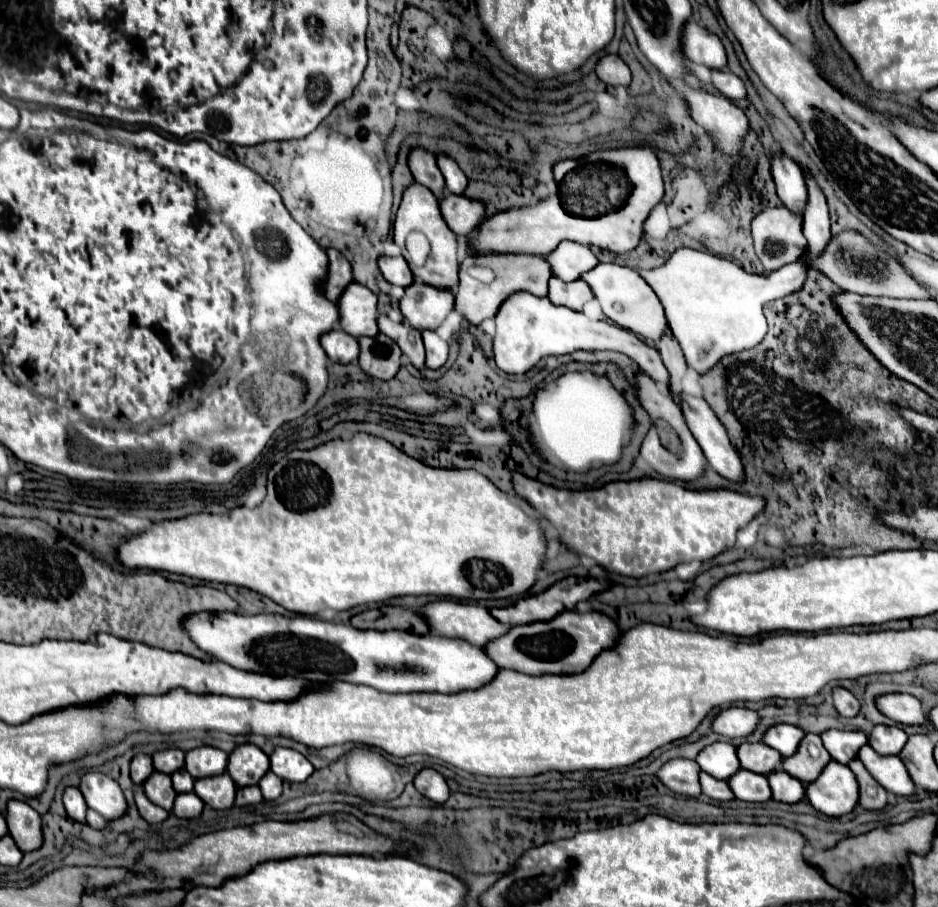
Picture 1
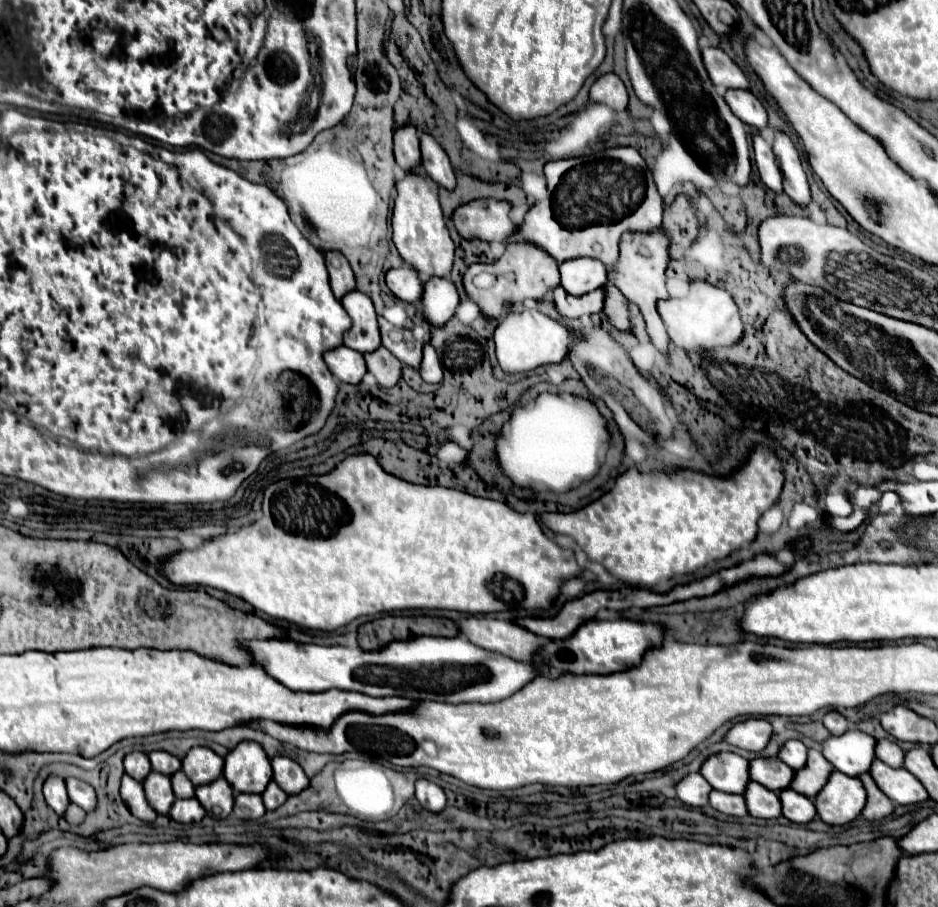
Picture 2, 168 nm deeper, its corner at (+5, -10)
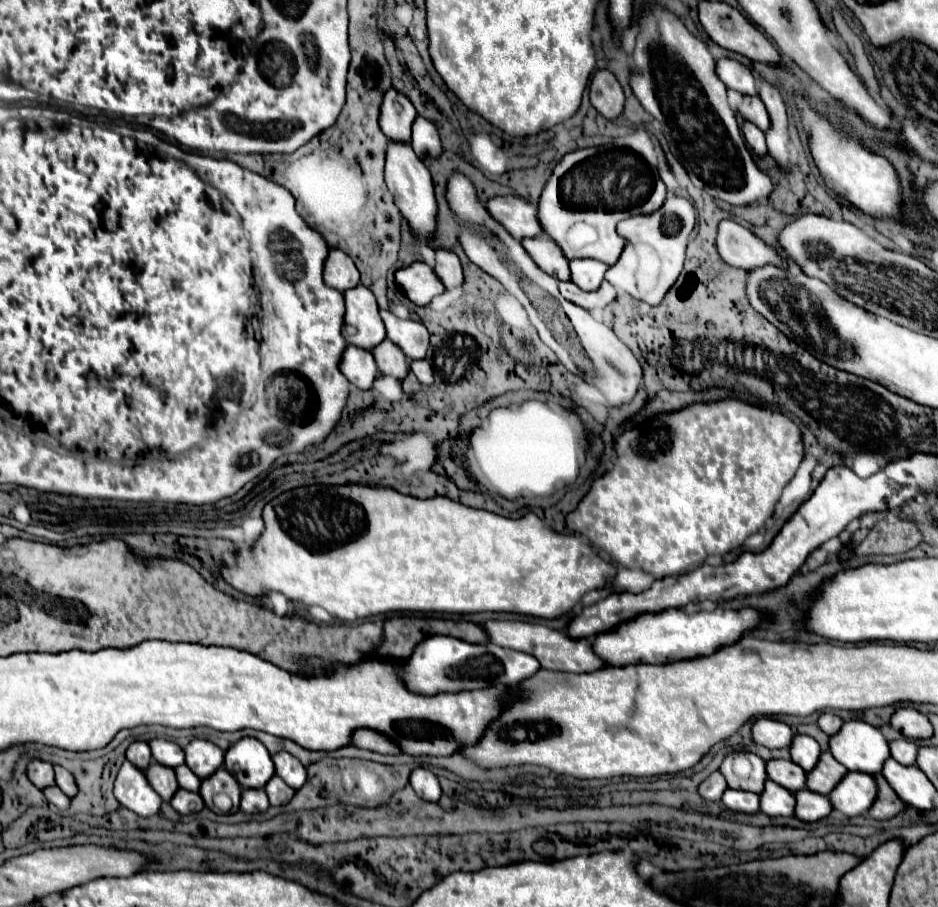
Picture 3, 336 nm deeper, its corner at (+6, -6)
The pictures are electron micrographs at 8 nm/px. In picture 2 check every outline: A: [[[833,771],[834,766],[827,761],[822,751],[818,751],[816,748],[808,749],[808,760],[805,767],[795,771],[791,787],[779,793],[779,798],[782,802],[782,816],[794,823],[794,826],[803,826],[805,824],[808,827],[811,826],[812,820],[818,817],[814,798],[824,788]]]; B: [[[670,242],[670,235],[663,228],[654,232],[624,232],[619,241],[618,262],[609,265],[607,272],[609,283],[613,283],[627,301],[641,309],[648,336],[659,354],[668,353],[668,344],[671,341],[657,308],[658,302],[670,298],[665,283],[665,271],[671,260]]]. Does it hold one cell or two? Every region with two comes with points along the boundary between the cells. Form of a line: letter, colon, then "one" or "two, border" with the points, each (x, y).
A: two, border (790, 788), (802, 793), (813, 800)
B: one

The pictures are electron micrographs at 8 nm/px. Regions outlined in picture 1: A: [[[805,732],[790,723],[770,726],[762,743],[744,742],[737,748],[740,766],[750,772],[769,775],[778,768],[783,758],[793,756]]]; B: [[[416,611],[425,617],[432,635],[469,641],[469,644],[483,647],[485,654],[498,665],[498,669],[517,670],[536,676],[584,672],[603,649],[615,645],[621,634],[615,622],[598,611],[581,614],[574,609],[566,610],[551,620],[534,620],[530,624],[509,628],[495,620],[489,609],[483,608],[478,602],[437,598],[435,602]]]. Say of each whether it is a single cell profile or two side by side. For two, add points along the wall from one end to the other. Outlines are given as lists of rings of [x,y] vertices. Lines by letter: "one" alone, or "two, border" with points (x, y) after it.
A: two, border (762, 743), (764, 742), (772, 747), (783, 757)
B: two, border (508, 628), (504, 633), (489, 639), (482, 646)

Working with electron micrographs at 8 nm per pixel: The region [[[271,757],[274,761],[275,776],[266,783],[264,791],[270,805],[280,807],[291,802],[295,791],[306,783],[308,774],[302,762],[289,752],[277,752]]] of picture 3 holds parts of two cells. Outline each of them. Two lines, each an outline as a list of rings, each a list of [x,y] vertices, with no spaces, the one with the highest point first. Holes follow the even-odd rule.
[[[281,751],[271,757],[274,761],[275,775],[287,782],[288,786],[291,786],[293,790],[298,791],[306,783],[307,769],[296,756]]]
[[[277,775],[273,776],[273,778],[266,783],[264,791],[266,791],[270,805],[274,807],[288,804],[295,794],[295,790],[293,790],[291,786],[288,786],[287,782],[284,782],[284,780]]]

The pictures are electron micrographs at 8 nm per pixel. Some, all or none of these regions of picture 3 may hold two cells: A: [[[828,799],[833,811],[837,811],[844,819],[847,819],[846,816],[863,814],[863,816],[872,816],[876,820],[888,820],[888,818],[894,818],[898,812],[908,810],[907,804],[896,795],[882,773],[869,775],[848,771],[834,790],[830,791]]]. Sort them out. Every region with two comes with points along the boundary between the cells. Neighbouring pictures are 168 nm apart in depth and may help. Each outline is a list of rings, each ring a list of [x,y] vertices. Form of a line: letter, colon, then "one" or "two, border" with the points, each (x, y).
A: two, border (873, 775), (876, 792), (873, 802), (866, 810), (866, 814)

